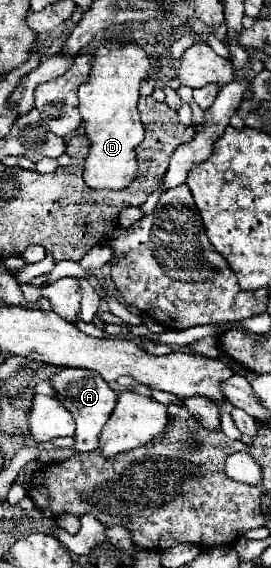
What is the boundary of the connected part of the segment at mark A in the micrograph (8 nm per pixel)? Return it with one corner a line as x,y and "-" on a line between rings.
58,368
50,384
58,392
58,400
64,400
64,406
70,410
70,414
76,420
76,434
74,434
74,450
88,452
98,448
98,436
108,422
108,416
112,414
112,408
116,406
116,392
104,382
104,378
98,372
84,370
84,368

